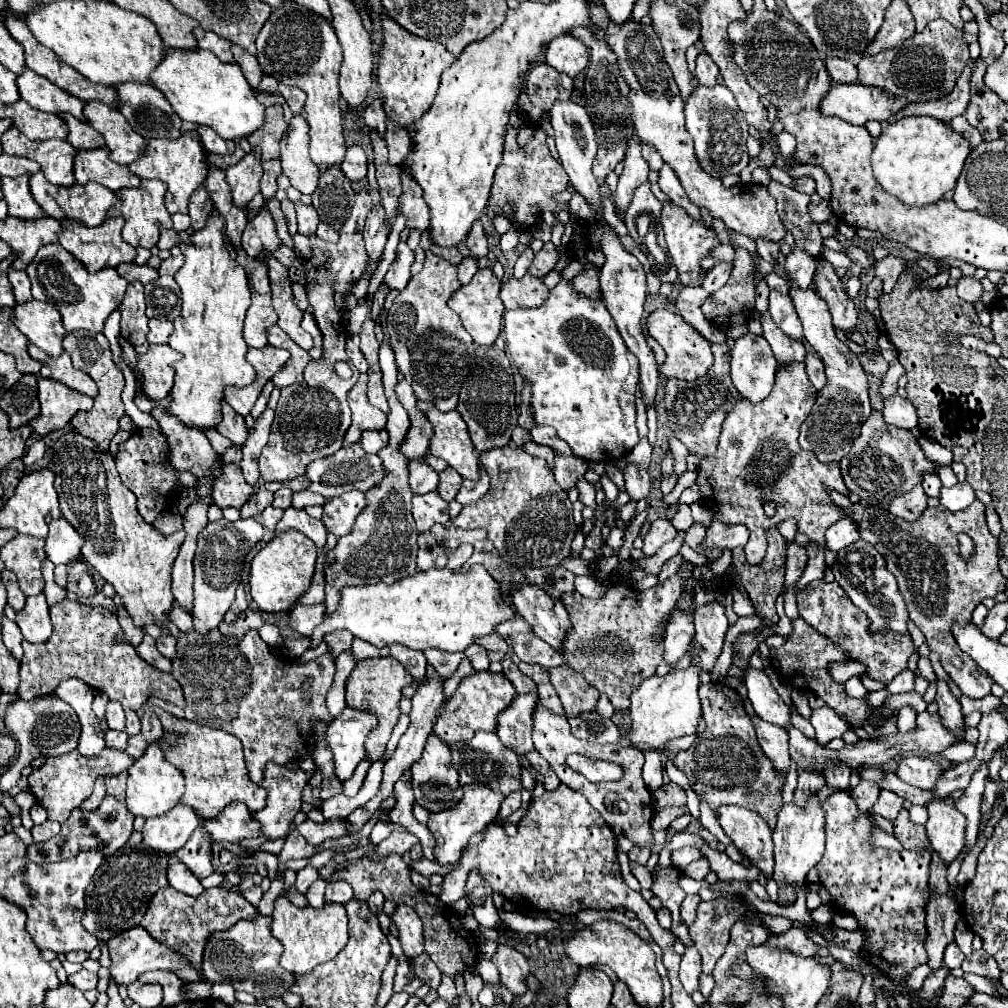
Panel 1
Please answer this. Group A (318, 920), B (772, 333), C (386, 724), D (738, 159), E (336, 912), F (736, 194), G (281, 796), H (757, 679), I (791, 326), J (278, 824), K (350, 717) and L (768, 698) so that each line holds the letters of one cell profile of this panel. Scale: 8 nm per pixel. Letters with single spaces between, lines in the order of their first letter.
A E
B
C
D
F
G J
H L
I
K

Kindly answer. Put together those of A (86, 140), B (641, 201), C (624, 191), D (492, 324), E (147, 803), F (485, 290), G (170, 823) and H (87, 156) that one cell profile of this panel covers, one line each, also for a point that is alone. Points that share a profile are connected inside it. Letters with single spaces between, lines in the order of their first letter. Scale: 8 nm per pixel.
A
B
C
D F
E
G
H

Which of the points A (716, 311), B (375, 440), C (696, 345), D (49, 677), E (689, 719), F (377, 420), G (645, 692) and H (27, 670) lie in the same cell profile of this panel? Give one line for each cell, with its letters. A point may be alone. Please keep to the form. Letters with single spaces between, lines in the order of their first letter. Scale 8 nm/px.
A
B
C
D H
E G
F

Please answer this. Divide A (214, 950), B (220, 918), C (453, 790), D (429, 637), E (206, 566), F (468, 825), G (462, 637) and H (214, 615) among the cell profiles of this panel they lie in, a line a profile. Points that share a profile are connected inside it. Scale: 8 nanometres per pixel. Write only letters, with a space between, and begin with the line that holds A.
A
B
C
D G
E H
F

